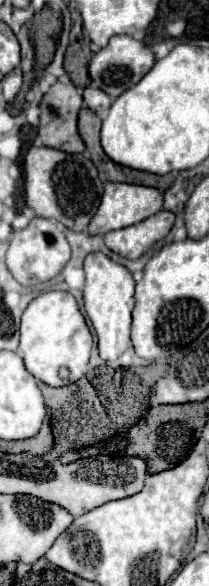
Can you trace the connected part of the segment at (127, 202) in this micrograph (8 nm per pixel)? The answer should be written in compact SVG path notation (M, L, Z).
M108 182L104 186L104 196L98 206L98 212L94 214L88 226L88 234L102 236L106 232L138 224L160 210L162 210L160 190L134 184Z

